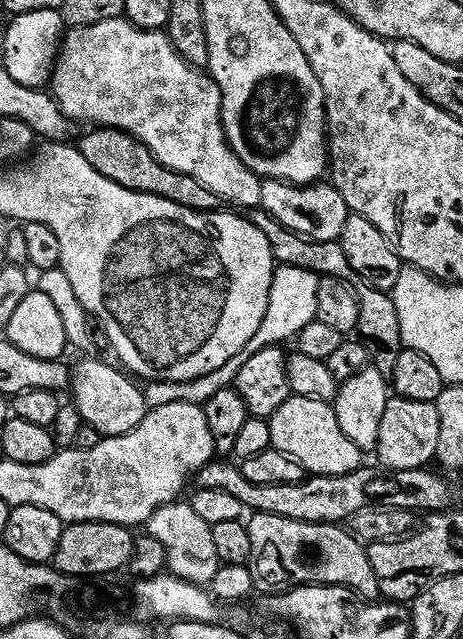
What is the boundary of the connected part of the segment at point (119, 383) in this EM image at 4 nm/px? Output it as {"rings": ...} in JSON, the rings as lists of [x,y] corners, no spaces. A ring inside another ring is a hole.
{"rings":[[[85,357],[71,375],[71,396],[82,420],[93,427],[102,437],[126,435],[134,431],[147,414],[145,395],[136,387],[138,384],[124,370]],[[117,370],[117,371],[116,371]],[[133,383],[134,384],[133,384]]]}

